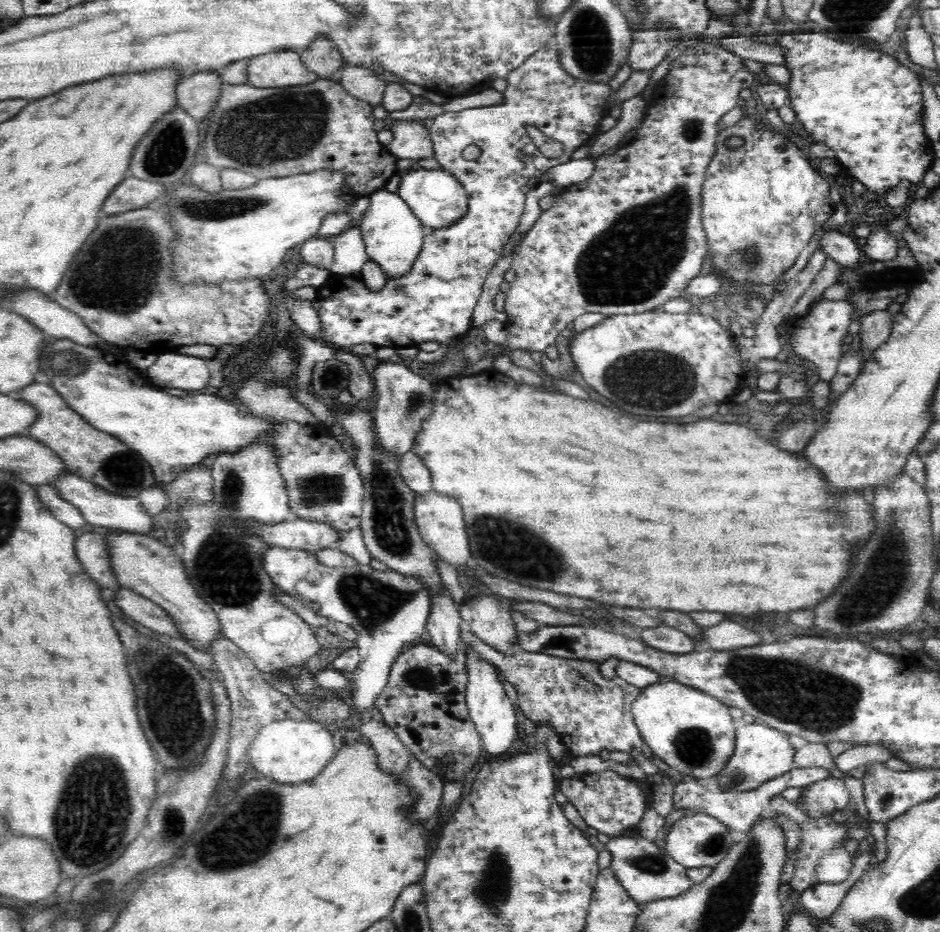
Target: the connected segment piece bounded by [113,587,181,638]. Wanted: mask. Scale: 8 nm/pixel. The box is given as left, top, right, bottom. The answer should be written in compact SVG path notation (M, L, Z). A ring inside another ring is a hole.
M124 587L114 591L114 596L116 606L132 620L156 633L167 633L175 638L181 638L174 621L159 604Z

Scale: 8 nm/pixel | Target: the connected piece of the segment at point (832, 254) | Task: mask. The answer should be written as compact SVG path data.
M831 229L821 238L819 244L828 257L840 263L846 269L852 269L854 264L860 262L862 251L858 249L856 238L850 237L842 229Z

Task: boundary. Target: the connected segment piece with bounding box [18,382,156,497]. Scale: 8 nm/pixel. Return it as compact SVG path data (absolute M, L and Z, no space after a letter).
M30 384L18 390L18 398L32 404L39 414L36 422L24 434L51 448L64 461L68 473L78 475L111 494L124 497L138 497L142 490L156 486L151 466L140 453L118 437L88 424L48 384Z

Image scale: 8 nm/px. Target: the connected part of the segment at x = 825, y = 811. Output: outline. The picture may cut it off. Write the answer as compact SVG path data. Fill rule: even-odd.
M832 776L801 788L799 799L793 804L810 818L825 818L842 811L850 804L850 790L844 779Z

